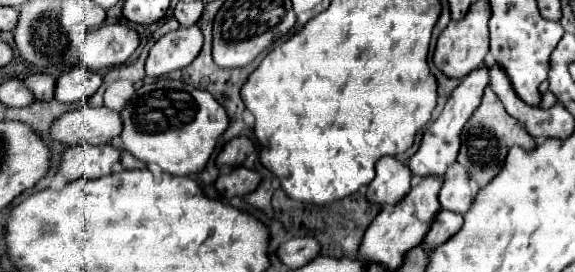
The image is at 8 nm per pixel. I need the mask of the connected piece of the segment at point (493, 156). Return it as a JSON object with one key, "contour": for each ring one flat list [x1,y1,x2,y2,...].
{"contour":[[486,88,482,104,474,110,472,118,462,130,462,146,458,152,458,164,466,168,466,174,470,174,470,182,480,190,484,188,504,166,506,154,512,146,522,146,524,150,534,150,534,138,526,132,522,122,506,114,506,108,502,106,500,98]]}

